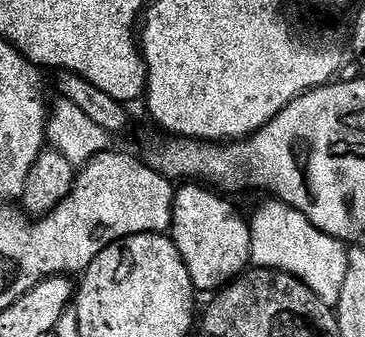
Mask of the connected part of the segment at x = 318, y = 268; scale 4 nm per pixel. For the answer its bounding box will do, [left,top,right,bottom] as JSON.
[250,199,348,306]

